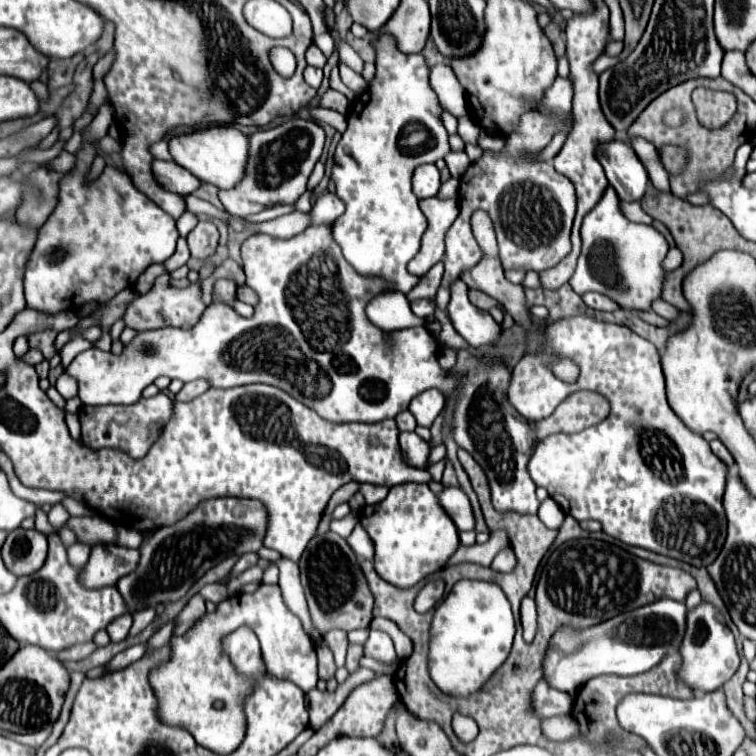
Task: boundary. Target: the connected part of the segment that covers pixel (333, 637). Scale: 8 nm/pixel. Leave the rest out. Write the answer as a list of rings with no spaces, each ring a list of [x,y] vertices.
[[[329,630],[327,634],[323,634],[323,640],[327,642],[327,646],[331,648],[333,656],[335,656],[335,664],[337,666],[345,666],[345,654],[347,654],[347,634],[341,630]]]

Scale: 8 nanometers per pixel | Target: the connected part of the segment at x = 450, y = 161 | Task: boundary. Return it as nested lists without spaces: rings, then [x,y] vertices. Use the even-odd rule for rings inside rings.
[[[453,150],[445,156],[445,162],[447,162],[447,168],[449,168],[449,172],[451,172],[453,178],[461,178],[461,174],[471,164],[465,152],[453,152]]]

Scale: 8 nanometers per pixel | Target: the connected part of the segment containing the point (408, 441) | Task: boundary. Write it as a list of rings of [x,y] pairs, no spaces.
[[[399,432],[399,444],[407,464],[415,468],[425,468],[429,456],[429,444],[423,438],[419,438],[415,432]]]

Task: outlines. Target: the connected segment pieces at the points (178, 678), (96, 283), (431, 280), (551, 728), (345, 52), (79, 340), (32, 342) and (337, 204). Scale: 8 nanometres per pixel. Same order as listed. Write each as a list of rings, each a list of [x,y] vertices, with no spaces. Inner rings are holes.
[[[261,584],[253,594],[235,594],[231,598],[219,602],[217,610],[211,612],[211,614],[205,614],[205,618],[197,620],[191,630],[187,630],[183,636],[171,638],[171,646],[173,646],[171,660],[161,664],[159,668],[155,668],[149,676],[151,686],[159,696],[159,716],[161,716],[161,720],[171,724],[171,726],[187,728],[193,734],[193,738],[197,740],[197,744],[201,744],[203,748],[217,752],[217,754],[231,754],[245,738],[245,718],[243,718],[243,710],[241,710],[239,702],[243,702],[245,694],[249,694],[251,682],[247,678],[237,676],[235,668],[229,664],[229,660],[225,658],[225,654],[221,650],[221,638],[231,634],[239,626],[249,626],[257,634],[257,638],[261,642],[263,662],[265,662],[265,668],[271,676],[281,678],[281,680],[291,680],[303,692],[309,692],[311,688],[317,686],[317,654],[315,654],[315,648],[313,648],[309,636],[303,632],[301,620],[287,608],[283,594],[281,594],[281,588],[277,584],[275,586]],[[217,702],[223,702],[223,708],[219,708]]]
[[[103,104],[93,118],[93,122],[87,128],[89,138],[85,140],[85,146],[81,152],[77,152],[77,166],[61,180],[61,192],[59,192],[59,204],[55,212],[49,216],[49,220],[41,226],[35,248],[29,256],[27,270],[25,270],[25,300],[29,308],[43,310],[43,312],[61,312],[61,310],[79,310],[85,302],[97,300],[105,302],[113,298],[123,288],[135,286],[139,274],[155,264],[165,262],[175,252],[175,242],[179,238],[179,232],[175,228],[175,220],[163,212],[155,202],[151,202],[143,192],[139,192],[131,178],[121,172],[119,168],[105,168],[103,174],[93,182],[85,184],[85,174],[95,158],[95,148],[91,144],[91,138],[103,138],[109,130],[109,124],[114,120],[114,110],[109,104]]]
[[[435,264],[427,276],[421,276],[419,284],[407,294],[409,300],[415,300],[415,298],[427,298],[427,300],[433,300],[435,302],[435,294],[437,294],[437,288],[441,284],[441,276],[443,276],[443,264]]]
[[[555,716],[543,720],[543,734],[551,740],[567,740],[579,734],[579,728],[571,716]]]
[[[341,44],[341,48],[339,48],[339,60],[345,62],[349,68],[353,68],[357,74],[363,72],[363,60],[355,54],[355,50],[349,44]]]
[[[73,334],[73,338],[61,348],[61,360],[63,360],[63,366],[67,366],[79,352],[83,352],[93,347],[94,344],[89,342],[87,338],[83,338],[81,334],[79,334],[79,336]]]
[[[47,330],[47,332],[37,332],[37,334],[29,334],[29,346],[31,348],[39,348],[43,352],[43,356],[49,360],[53,354],[55,354],[55,348],[53,348],[53,340],[55,340],[57,332],[53,330]]]
[[[323,194],[317,198],[315,206],[311,208],[311,224],[313,226],[323,226],[323,224],[333,224],[341,214],[345,206],[335,194]]]

